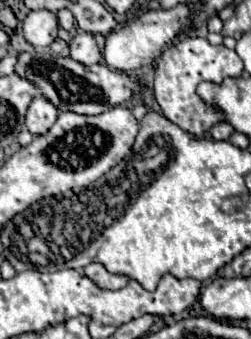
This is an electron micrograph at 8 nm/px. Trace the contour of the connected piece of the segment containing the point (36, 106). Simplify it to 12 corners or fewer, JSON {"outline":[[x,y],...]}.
{"outline":[[40,95],[28,107],[26,127],[44,135],[56,123],[56,107]]}

